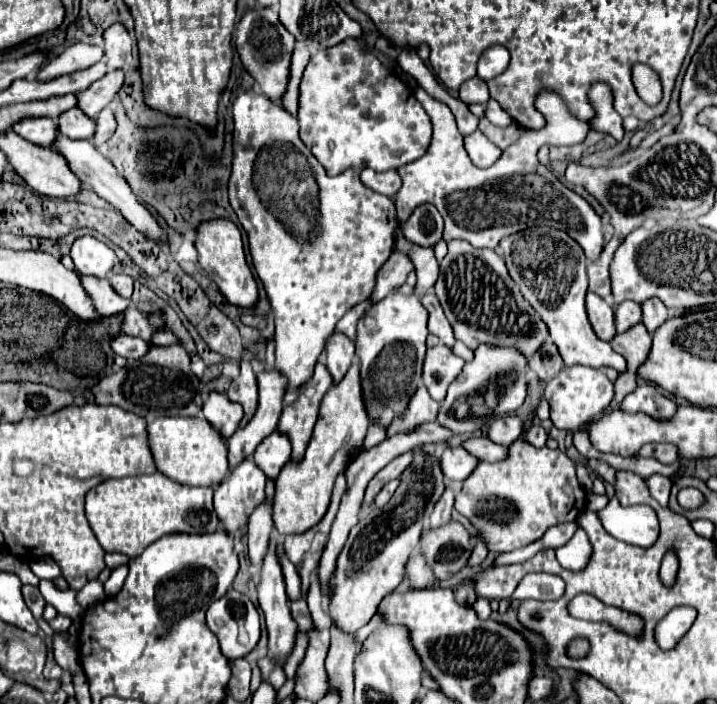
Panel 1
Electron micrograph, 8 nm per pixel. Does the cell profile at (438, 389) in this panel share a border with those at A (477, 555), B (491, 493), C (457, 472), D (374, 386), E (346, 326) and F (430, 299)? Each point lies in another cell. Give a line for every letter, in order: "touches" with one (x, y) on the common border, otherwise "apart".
A: apart
B: apart
C: apart
D: touches (422, 365)
E: apart
F: touches (445, 344)

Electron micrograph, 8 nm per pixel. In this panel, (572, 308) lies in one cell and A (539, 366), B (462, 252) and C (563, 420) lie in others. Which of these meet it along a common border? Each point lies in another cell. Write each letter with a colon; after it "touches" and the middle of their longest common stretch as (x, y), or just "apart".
A: touches (557, 350)
B: touches (524, 296)
C: touches (585, 366)

